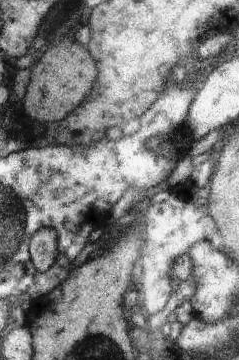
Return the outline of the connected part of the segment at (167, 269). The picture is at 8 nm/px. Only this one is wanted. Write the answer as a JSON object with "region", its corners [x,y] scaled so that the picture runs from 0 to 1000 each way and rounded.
{"region":[[[799,494],[720,522],[686,517],[674,536],[640,547],[640,575],[615,589],[623,636],[615,636],[615,675],[607,675],[607,742],[590,783],[573,794],[594,817],[594,861],[611,875],[649,875],[690,853],[707,853],[724,808],[736,808],[724,792],[732,725],[757,708],[795,703],[808,681],[866,669],[912,642],[908,617],[874,586],[879,550],[883,517],[845,522]]]}

